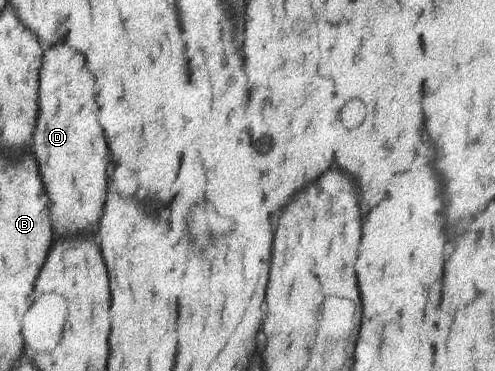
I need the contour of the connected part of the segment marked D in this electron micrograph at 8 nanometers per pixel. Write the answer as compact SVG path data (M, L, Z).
M57 44L44 51L42 64L41 90L39 90L39 124L35 128L35 156L39 168L43 168L43 182L53 198L53 224L61 224L65 230L57 230L63 236L67 230L99 230L99 220L103 216L103 206L107 200L107 168L111 164L111 152L107 146L105 130L99 122L101 108L95 94L95 76L87 68L85 56L71 48L69 44Z

